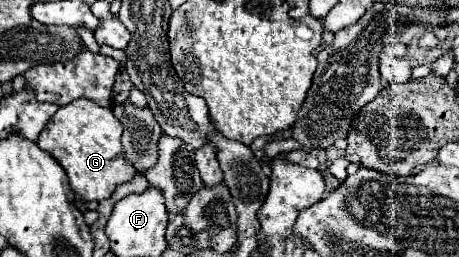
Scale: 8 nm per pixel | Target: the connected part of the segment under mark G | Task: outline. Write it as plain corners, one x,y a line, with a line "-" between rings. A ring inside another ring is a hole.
79,98
65,104
51,116
47,126
41,130
37,144
63,166
69,176
71,190
85,202
91,202
109,198
119,184
135,176
133,166
125,160
121,132
123,126
113,116
111,108
97,106
87,98

